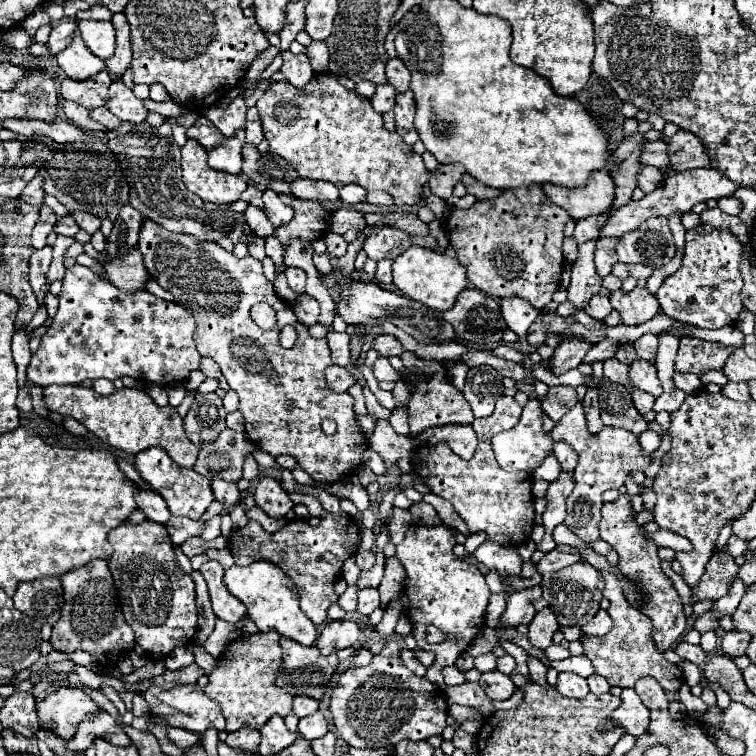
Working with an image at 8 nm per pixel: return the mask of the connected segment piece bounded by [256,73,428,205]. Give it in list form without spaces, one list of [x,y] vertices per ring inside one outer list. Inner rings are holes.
[[[332,73],[316,75],[302,89],[290,83],[272,83],[256,107],[264,135],[270,141],[270,153],[290,161],[304,179],[322,179],[336,187],[356,183],[368,191],[384,189],[398,205],[420,201],[422,187],[428,181],[422,155],[414,153],[396,131],[386,131],[382,115],[372,109],[370,101],[342,87]],[[286,131],[300,135],[286,135]]]

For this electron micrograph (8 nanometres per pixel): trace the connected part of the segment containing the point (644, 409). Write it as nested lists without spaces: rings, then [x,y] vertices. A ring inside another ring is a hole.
[[[634,389],[632,391],[632,399],[634,399],[634,405],[636,405],[636,409],[638,409],[638,413],[648,413],[648,411],[652,411],[652,405],[654,405],[654,397],[650,395],[650,393],[644,393],[644,391],[640,391],[640,389]]]

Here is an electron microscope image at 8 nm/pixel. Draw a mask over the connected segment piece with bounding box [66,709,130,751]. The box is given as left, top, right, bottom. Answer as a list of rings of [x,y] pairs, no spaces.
[[[100,709],[100,713],[96,713],[96,717],[88,717],[78,725],[78,731],[68,741],[66,749],[68,751],[86,751],[96,737],[102,737],[116,747],[130,745],[130,737],[124,733],[124,729],[112,719],[110,713]]]

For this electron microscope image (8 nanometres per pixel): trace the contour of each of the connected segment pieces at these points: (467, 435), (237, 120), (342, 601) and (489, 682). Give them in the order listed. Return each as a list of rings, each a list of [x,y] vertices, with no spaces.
[[[442,425],[440,429],[426,429],[420,433],[422,443],[438,443],[438,441],[448,441],[450,449],[460,455],[462,459],[470,459],[476,451],[478,437],[472,425]]]
[[[238,95],[226,109],[220,107],[210,107],[208,111],[204,111],[204,115],[226,135],[232,137],[232,133],[236,133],[238,129],[244,129],[246,125],[246,103],[244,97]]]
[[[348,587],[348,591],[344,591],[338,599],[338,605],[344,609],[344,611],[356,611],[356,603],[358,603],[358,597],[356,597],[356,587]]]
[[[500,671],[482,673],[480,685],[490,699],[508,699],[516,691],[516,685],[512,683],[510,675],[504,675]]]

